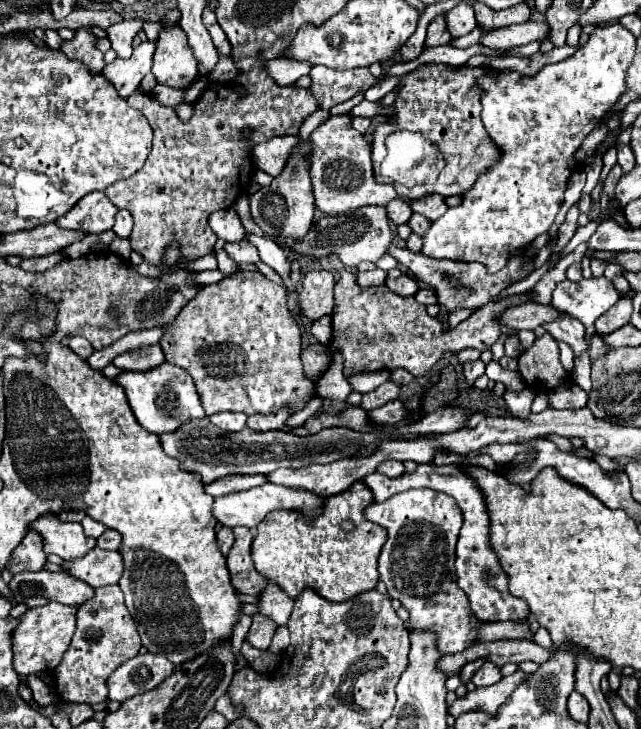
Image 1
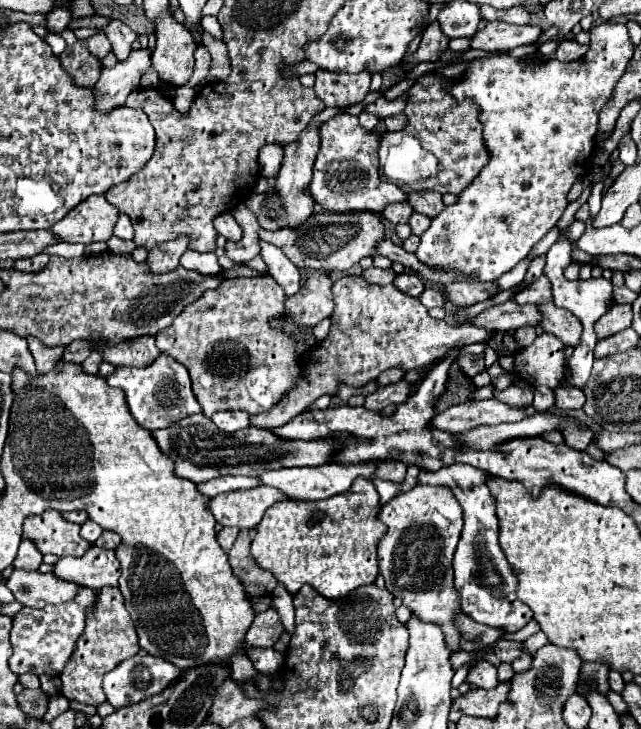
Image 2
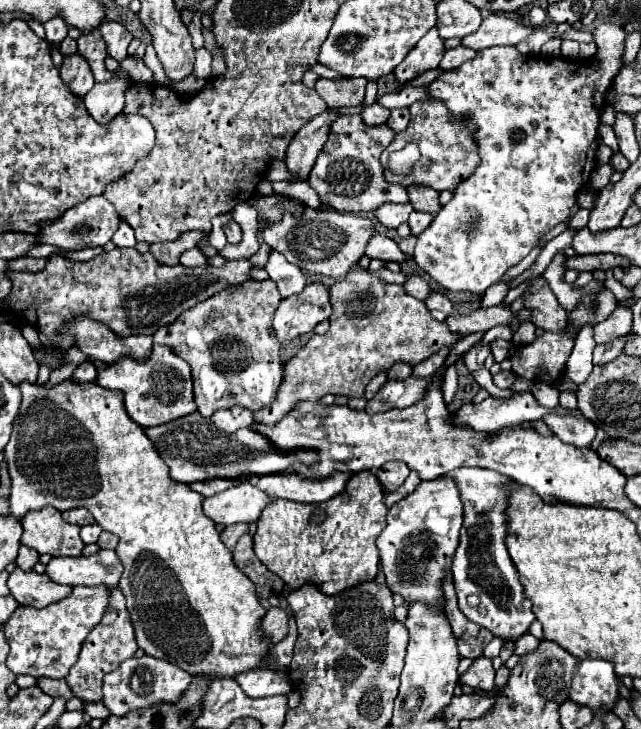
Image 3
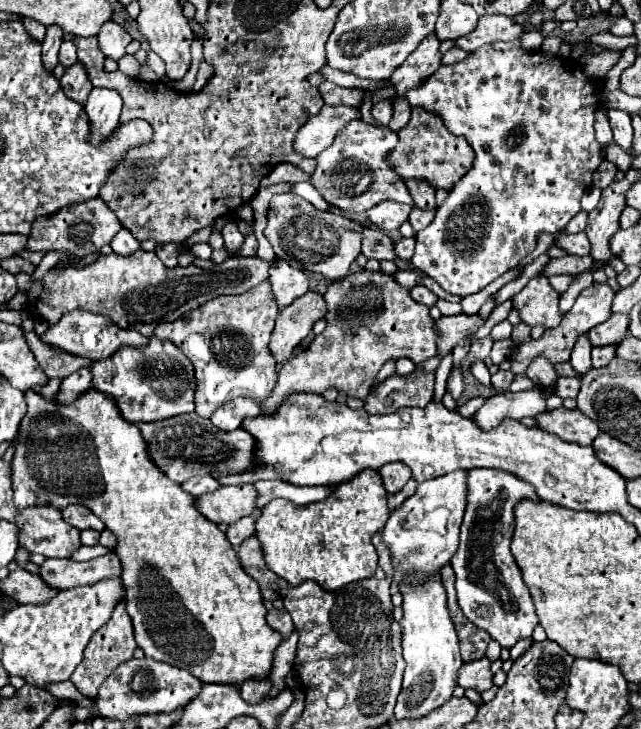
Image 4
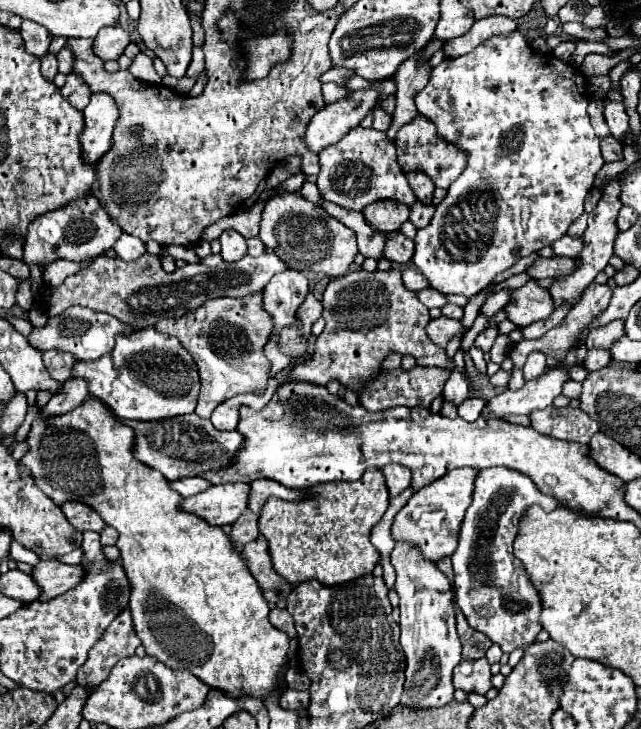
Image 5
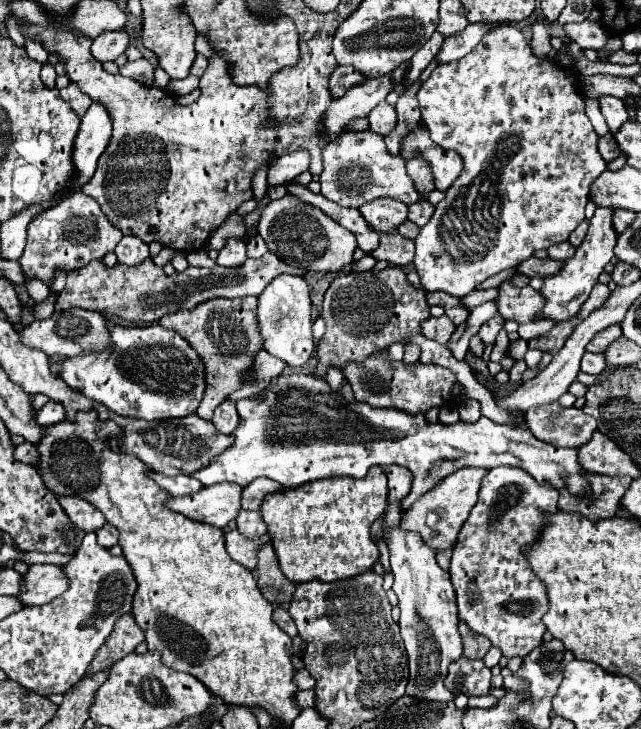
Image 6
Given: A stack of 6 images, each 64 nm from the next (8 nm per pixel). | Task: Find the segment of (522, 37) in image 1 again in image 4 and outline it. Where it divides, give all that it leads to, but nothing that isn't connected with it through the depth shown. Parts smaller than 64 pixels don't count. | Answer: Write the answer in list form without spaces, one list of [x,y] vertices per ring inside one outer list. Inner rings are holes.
[[[500,14],[482,16],[478,26],[470,34],[456,40],[456,46],[466,52],[474,52],[476,48],[480,48],[484,44],[492,44],[498,40],[502,40],[502,42],[518,40],[518,38],[522,38],[524,32],[526,32],[526,28],[508,16],[500,16]]]

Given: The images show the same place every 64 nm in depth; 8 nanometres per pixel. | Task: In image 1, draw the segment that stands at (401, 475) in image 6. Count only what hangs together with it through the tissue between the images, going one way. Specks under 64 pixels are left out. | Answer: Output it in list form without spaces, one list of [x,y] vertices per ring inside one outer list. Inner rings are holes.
[[[386,460],[386,462],[382,462],[382,464],[378,466],[378,472],[380,472],[380,474],[386,474],[386,476],[390,476],[390,478],[396,478],[398,474],[404,472],[404,466],[402,466],[402,462],[398,462],[398,460]]]

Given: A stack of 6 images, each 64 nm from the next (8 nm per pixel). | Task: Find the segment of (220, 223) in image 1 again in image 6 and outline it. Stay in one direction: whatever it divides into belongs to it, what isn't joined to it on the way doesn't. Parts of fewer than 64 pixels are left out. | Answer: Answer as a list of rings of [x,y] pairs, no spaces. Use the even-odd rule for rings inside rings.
[[[228,238],[226,246],[220,250],[216,264],[220,266],[240,266],[246,262],[246,242],[242,238]]]

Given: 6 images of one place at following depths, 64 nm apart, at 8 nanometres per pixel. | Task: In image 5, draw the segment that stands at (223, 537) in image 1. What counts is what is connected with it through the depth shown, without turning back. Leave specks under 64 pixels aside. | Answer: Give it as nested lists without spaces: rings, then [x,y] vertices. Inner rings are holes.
[[[246,512],[242,514],[234,524],[232,524],[232,530],[230,530],[230,538],[238,544],[246,544],[246,542],[252,542],[260,536],[258,532],[258,514],[254,512]]]

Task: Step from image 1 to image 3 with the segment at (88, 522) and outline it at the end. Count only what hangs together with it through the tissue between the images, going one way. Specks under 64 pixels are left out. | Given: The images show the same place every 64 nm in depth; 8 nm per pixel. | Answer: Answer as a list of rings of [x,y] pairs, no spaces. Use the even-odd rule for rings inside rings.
[[[86,524],[86,526],[82,526],[82,530],[80,530],[80,538],[84,540],[84,544],[92,544],[92,542],[98,540],[100,532],[102,532],[102,528],[100,528],[98,524]]]

